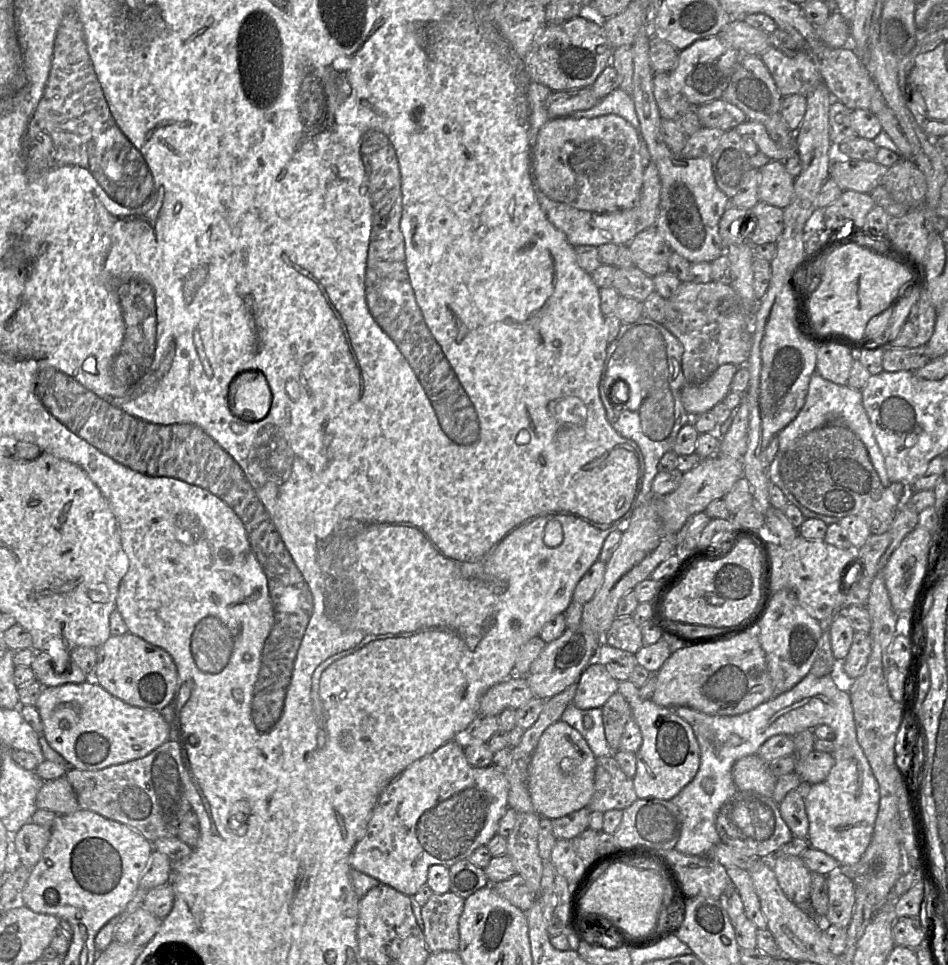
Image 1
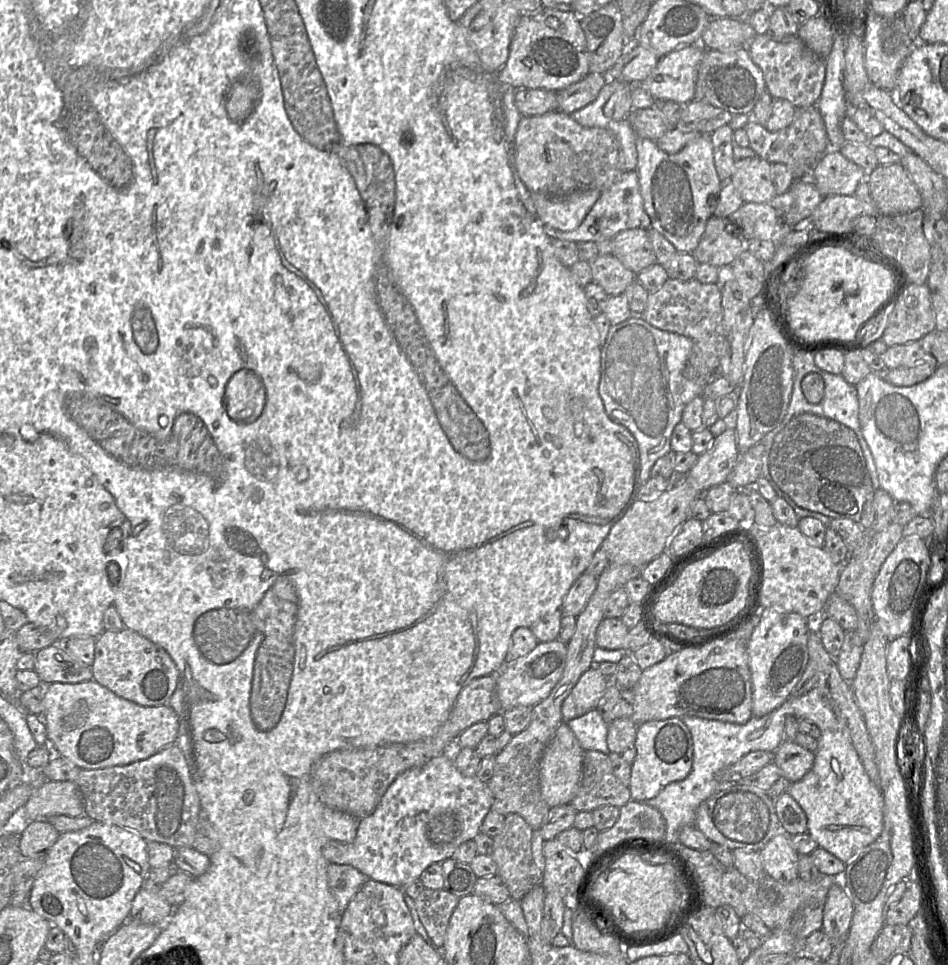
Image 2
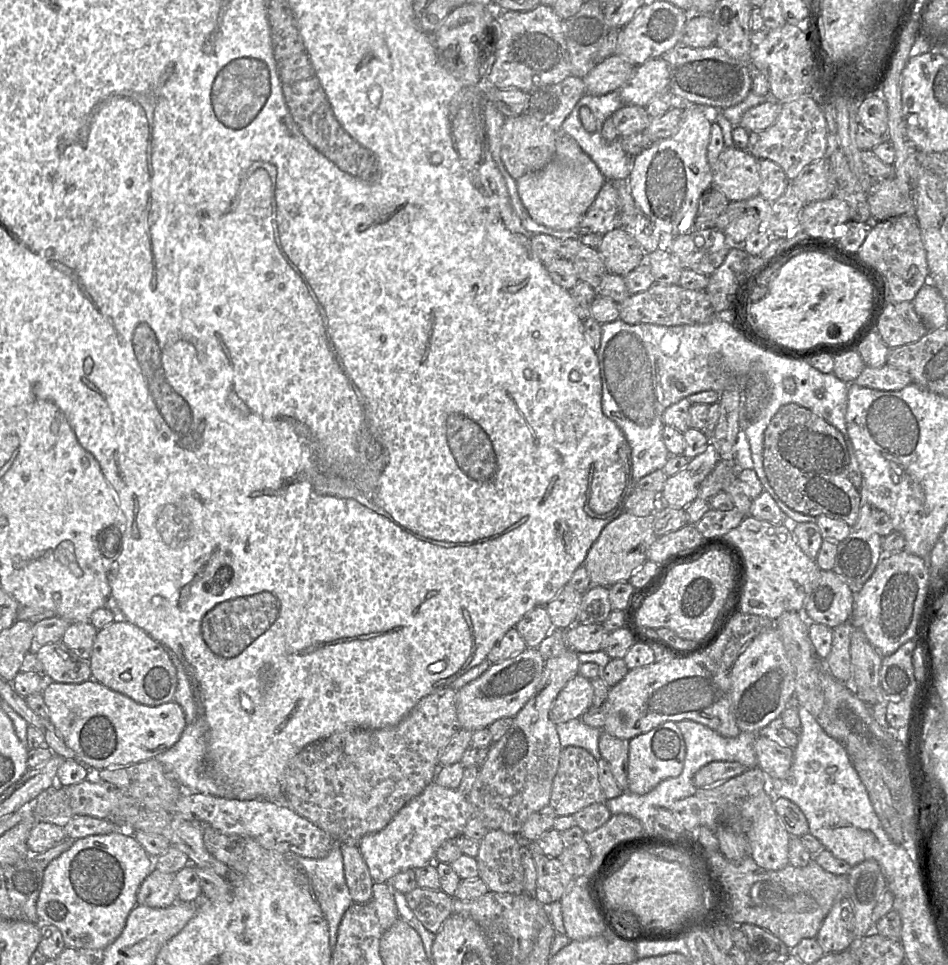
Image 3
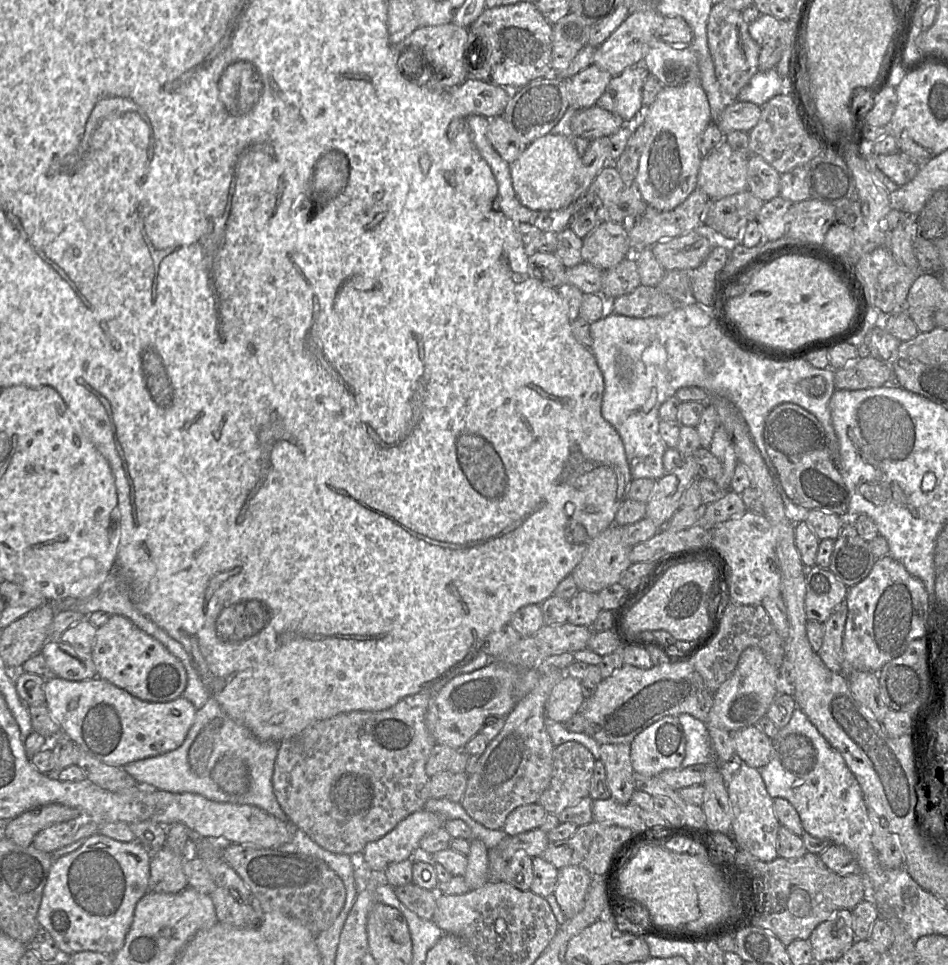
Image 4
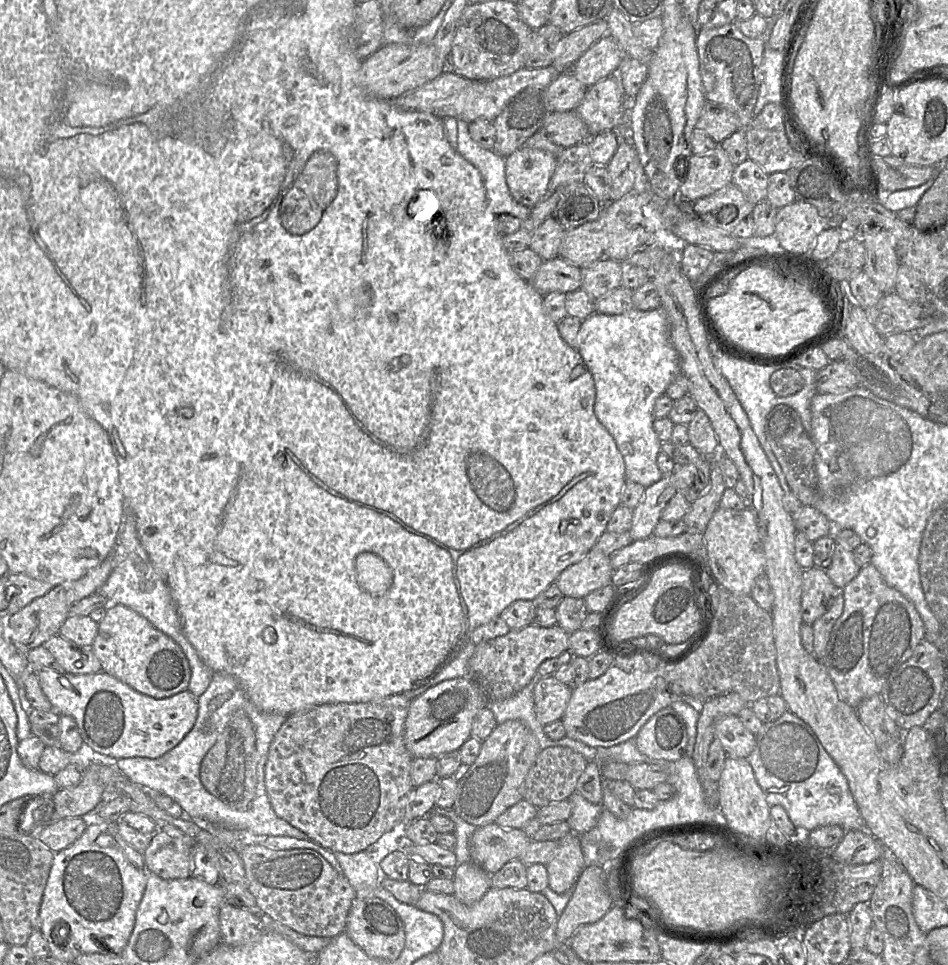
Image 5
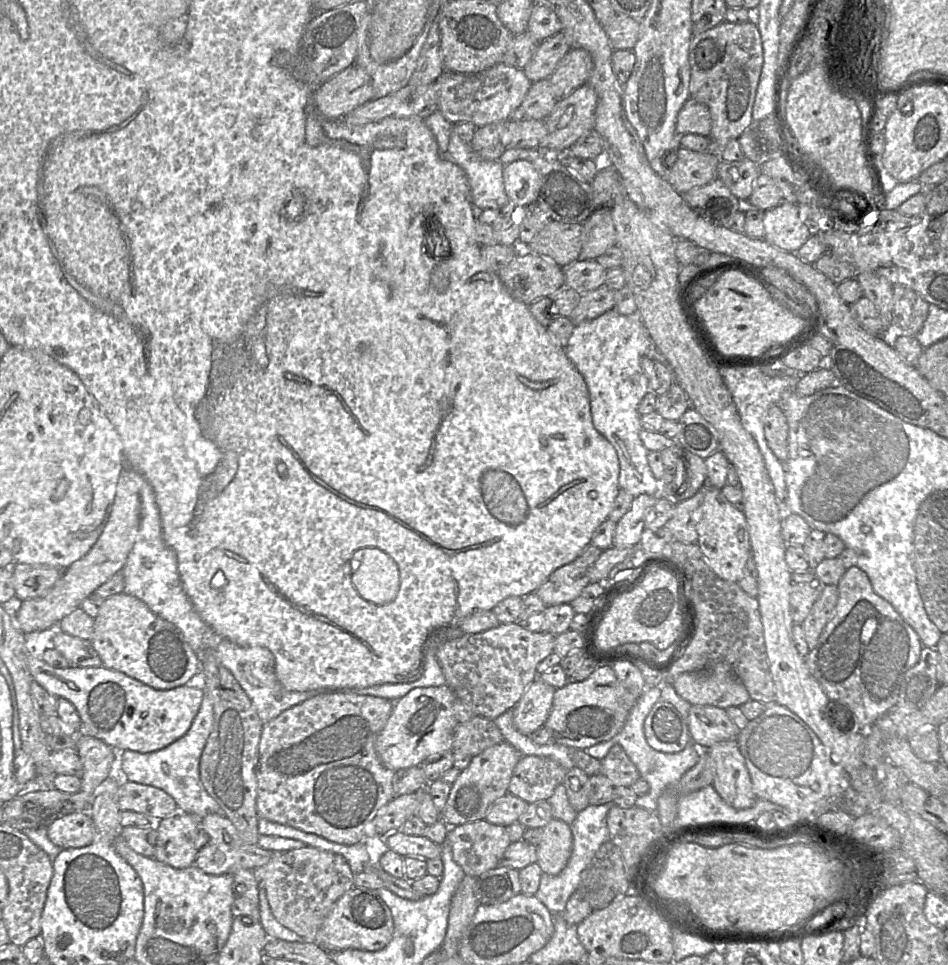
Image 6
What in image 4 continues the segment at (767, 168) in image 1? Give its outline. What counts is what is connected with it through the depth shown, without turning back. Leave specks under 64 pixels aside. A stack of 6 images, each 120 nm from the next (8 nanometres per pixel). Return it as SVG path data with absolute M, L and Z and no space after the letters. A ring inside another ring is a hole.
M723 141L701 160L697 189L704 191L713 201L747 190L747 157L742 156Z

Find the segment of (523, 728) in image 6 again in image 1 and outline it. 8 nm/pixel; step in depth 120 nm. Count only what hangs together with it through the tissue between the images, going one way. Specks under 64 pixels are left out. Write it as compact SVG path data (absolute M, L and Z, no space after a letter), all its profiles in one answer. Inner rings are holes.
M590 662L578 678L572 703L580 709L602 707L610 696L618 692L618 684L606 665Z

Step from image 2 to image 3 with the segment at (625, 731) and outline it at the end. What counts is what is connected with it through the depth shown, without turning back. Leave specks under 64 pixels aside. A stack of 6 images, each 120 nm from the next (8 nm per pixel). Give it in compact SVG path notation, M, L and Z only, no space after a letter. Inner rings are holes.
M602 732L599 749L609 765L618 785L625 791L628 788L629 740L614 737Z

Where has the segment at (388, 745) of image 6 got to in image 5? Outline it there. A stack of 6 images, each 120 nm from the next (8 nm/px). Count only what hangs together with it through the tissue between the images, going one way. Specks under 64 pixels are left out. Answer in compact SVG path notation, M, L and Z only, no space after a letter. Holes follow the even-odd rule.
M470 677L442 681L411 701L405 720L405 745L414 758L434 757L459 750L471 737L472 723L489 699Z

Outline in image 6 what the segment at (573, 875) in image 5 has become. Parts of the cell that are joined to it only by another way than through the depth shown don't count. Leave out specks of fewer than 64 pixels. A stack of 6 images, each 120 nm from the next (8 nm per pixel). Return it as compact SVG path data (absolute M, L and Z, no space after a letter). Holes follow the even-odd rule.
M553 818L542 828L542 838L537 845L537 864L542 873L558 875L567 865L573 849L570 825Z

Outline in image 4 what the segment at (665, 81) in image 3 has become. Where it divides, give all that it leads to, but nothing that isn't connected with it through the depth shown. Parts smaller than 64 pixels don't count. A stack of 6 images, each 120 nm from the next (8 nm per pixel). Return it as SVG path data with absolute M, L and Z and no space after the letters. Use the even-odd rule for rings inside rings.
M642 64L627 68L613 76L595 106L628 121L643 113L641 90L649 72Z

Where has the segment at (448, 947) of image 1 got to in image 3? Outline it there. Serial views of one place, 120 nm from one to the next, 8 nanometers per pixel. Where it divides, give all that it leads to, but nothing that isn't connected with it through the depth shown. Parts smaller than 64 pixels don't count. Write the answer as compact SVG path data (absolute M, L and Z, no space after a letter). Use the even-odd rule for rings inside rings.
M416 887L405 894L406 901L416 918L430 932L437 934L444 921L452 914L455 897L443 890Z

